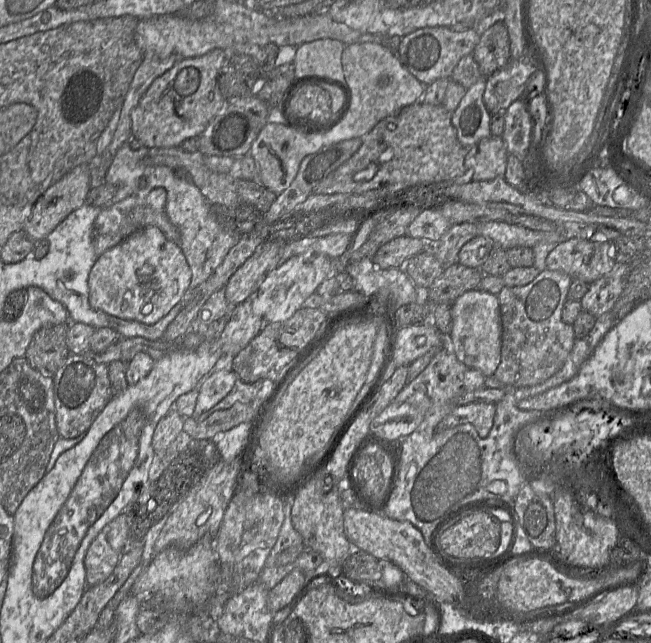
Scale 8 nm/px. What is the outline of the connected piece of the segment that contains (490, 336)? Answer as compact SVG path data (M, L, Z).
M481 289L469 290L451 304L453 327L448 337L444 338L444 347L451 350L456 358L466 366L478 370L485 377L493 376L501 361L502 323L497 295Z

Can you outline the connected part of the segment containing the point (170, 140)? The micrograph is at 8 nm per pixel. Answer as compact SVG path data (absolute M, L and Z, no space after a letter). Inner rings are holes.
M216 48L199 57L178 60L171 69L152 82L130 114L131 133L142 146L179 147L183 141L205 130L226 104L217 79L228 57L228 51Z

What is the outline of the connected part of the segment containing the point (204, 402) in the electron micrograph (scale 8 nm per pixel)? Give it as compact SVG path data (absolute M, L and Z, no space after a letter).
M215 368L199 382L194 418L214 407L232 390L236 375L230 368Z

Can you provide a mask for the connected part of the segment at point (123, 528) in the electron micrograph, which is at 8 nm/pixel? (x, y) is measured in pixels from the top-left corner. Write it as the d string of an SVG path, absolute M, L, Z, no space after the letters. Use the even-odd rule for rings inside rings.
M122 512L101 529L84 556L87 587L110 576L124 552L127 536L127 512Z

